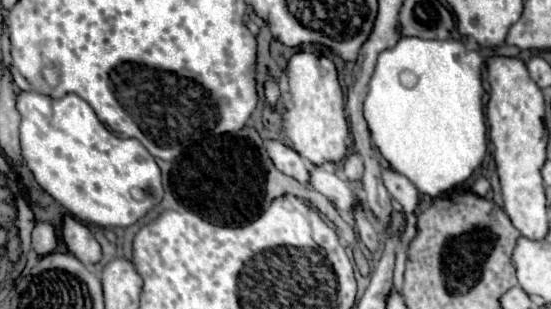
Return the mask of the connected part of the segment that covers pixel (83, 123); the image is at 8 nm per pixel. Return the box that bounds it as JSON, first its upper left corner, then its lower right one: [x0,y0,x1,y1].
[17,92,163,228]

